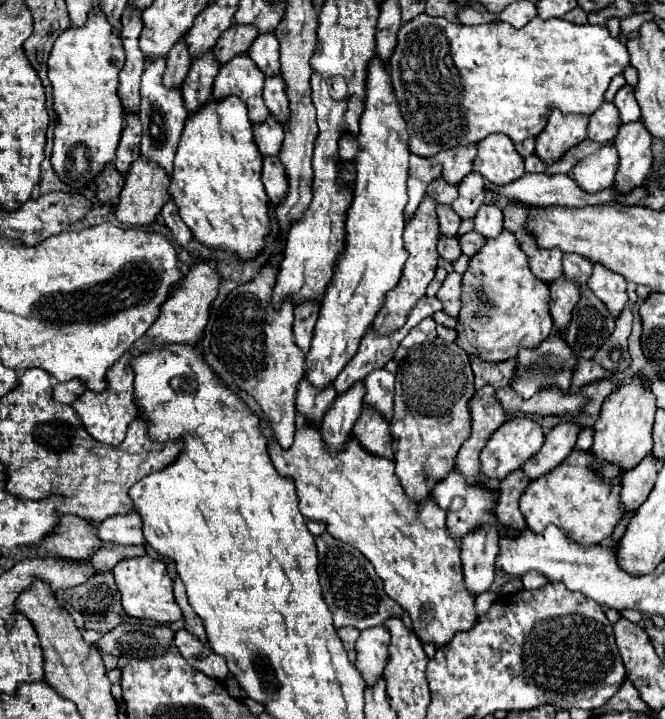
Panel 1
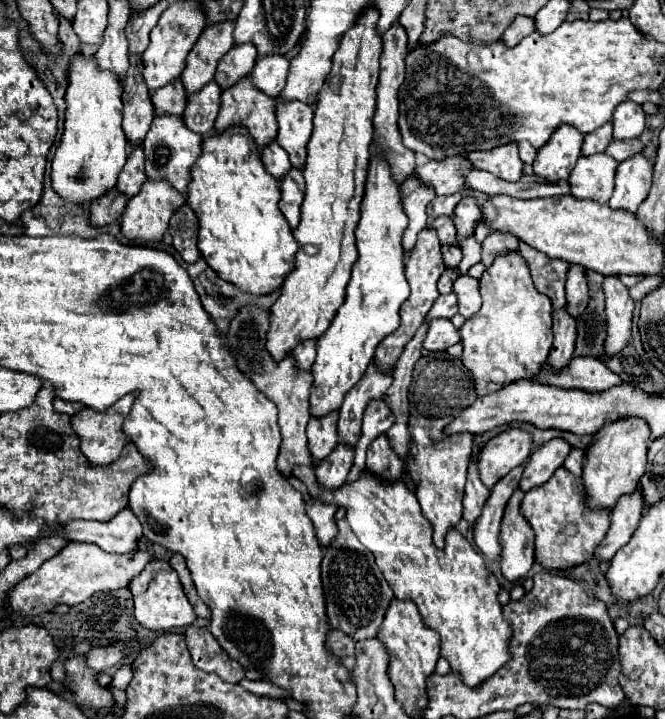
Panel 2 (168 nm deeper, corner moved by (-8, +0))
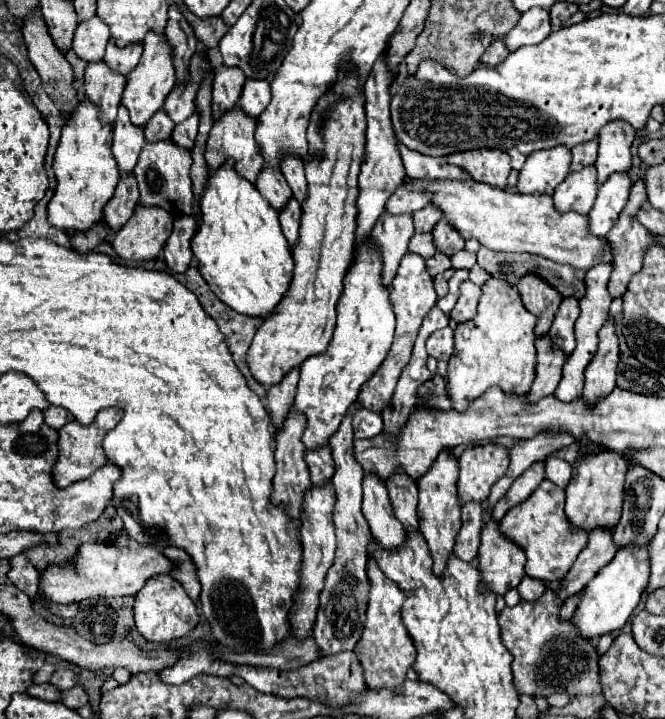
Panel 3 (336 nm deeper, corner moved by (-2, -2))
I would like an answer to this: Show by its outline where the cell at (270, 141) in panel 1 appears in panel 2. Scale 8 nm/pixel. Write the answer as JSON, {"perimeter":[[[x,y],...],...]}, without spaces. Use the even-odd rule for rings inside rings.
{"perimeter":[[[275,142],[267,144],[261,152],[261,162],[265,164],[265,170],[275,178],[281,180],[281,176],[285,176],[285,172],[289,172],[289,156],[287,152],[283,152],[281,146],[277,146]]]}

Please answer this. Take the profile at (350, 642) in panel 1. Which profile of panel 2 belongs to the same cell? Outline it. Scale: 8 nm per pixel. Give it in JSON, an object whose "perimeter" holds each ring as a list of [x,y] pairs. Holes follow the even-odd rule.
{"perimeter":[[[331,630],[327,636],[327,650],[337,658],[353,656],[355,654],[355,642],[353,642],[353,638],[345,636],[341,630]]]}

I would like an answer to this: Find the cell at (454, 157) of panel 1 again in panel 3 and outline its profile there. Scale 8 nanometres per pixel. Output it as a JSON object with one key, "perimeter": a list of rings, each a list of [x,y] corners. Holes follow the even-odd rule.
{"perimeter":[[[399,186],[395,194],[387,200],[387,210],[391,214],[405,214],[405,212],[417,212],[425,208],[431,202],[431,194],[427,190],[409,190],[407,186]]]}

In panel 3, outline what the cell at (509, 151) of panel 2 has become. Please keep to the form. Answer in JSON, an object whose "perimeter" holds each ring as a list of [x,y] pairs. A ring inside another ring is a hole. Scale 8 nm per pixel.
{"perimeter":[[[469,150],[463,154],[451,154],[447,162],[467,170],[477,182],[485,182],[495,188],[505,188],[511,172],[511,156],[501,150]]]}

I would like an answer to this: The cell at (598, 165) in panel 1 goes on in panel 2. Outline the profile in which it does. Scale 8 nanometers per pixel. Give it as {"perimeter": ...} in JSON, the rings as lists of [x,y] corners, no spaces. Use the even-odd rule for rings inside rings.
{"perimeter":[[[607,154],[581,156],[567,180],[571,186],[571,196],[607,204],[613,194],[615,168],[617,160],[613,160]]]}

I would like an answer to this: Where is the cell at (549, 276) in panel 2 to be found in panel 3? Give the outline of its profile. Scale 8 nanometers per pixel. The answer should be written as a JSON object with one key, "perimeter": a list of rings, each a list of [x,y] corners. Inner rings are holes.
{"perimeter":[[[535,272],[523,274],[519,278],[517,288],[519,288],[519,294],[523,298],[525,308],[539,318],[537,326],[535,326],[535,334],[537,336],[547,334],[563,296],[551,284],[547,284],[545,278],[541,278]]]}

